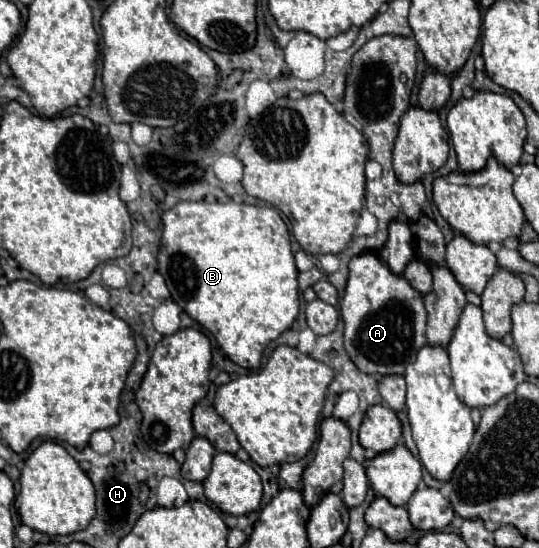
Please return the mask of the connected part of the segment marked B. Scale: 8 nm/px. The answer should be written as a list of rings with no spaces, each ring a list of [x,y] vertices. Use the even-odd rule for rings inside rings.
[[[199,200],[175,204],[163,212],[161,220],[163,238],[157,254],[157,272],[163,276],[173,302],[215,336],[229,360],[243,368],[259,368],[265,346],[289,330],[299,314],[297,268],[283,218],[269,206]]]

